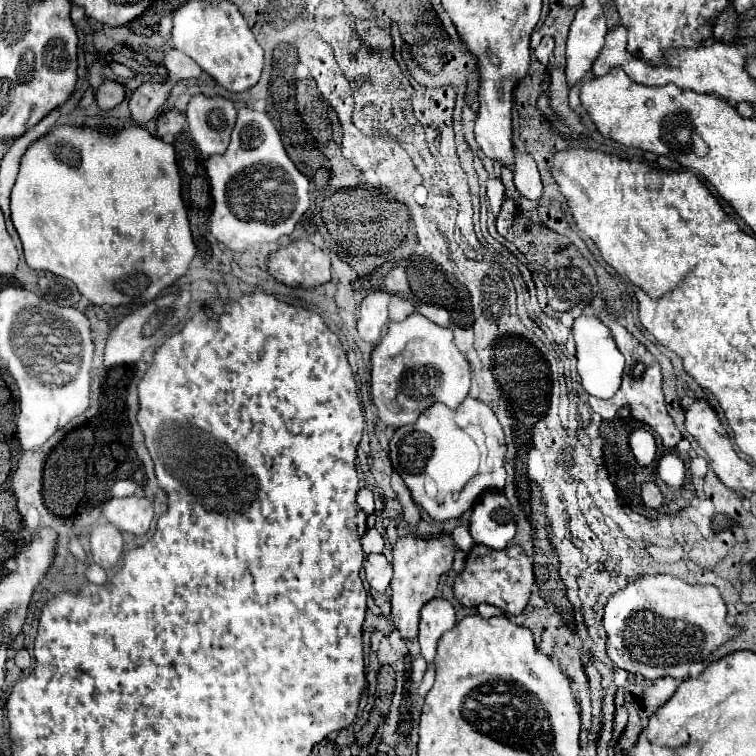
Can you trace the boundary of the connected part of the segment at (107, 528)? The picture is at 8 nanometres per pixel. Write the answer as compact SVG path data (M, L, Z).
M110 523L96 525L90 535L90 549L92 549L92 561L96 561L104 569L112 569L120 555L122 555L124 539L118 529Z

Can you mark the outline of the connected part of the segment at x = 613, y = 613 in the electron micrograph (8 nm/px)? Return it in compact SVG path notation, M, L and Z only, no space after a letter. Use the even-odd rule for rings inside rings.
M646 575L614 593L604 607L604 629L608 635L608 657L614 661L614 665L650 681L660 677L686 679L692 663L704 661L720 645L728 643L740 633L740 627L726 621L726 605L714 585L690 585L674 575Z

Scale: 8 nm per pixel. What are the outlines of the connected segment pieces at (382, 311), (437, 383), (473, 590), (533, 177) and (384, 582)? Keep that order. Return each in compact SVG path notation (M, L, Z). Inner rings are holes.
M372 293L364 297L356 323L356 329L364 341L376 343L382 337L384 325L388 323L388 301L388 293Z
M414 313L406 317L400 323L388 323L388 329L376 349L372 351L372 379L370 379L370 393L372 401L378 407L378 415L386 425L402 427L406 423L412 423L420 417L422 411L426 411L434 403L444 403L448 407L458 407L460 401L468 395L470 389L470 365L464 359L464 355L458 351L458 347L452 341L452 331L448 327L440 327L432 323L430 319Z
M474 545L466 557L464 571L458 573L456 577L454 595L458 603L464 607L476 607L480 603L488 603L500 607L504 613L520 615L528 603L532 585L534 585L532 563L524 555L522 547L512 545L508 549L494 551L494 549L486 549L484 545Z
M516 149L514 159L514 185L520 191L520 195L524 195L530 201L538 201L542 197L542 181L536 161L520 149Z
M366 555L364 559L364 571L366 571L366 581L370 583L372 589L376 589L378 593L382 593L392 579L392 565L388 563L388 559L384 555Z

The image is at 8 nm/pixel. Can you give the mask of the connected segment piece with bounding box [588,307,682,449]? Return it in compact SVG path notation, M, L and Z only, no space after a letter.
M604 307L598 315L598 319L602 323L606 323L612 331L612 337L618 345L618 349L622 351L622 355L626 357L626 369L624 369L624 379L622 379L622 387L618 389L618 393L610 399L600 399L600 397L588 397L588 403L590 407L606 421L612 421L616 417L616 411L622 407L622 405L630 405L632 409L632 415L634 419L646 423L654 433L658 433L662 437L662 443L664 447L668 449L674 449L676 443L682 439L682 433L676 429L672 417L668 415L666 411L666 403L664 403L664 391L662 391L662 371L660 371L660 363L656 361L656 357L640 343L636 341L610 313L608 309Z

